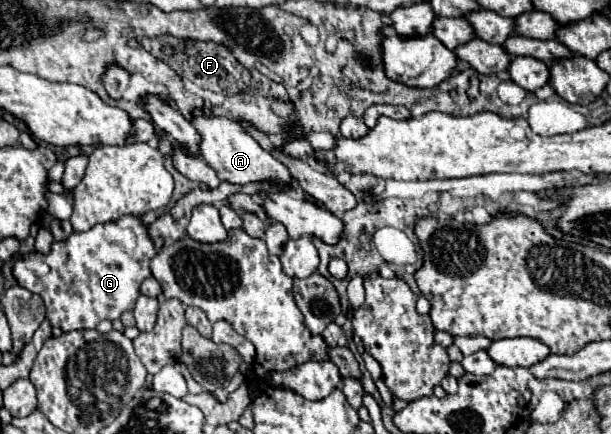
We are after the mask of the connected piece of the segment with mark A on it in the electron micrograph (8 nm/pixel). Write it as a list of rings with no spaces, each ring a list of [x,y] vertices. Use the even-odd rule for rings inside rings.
[[[194,108],[192,110],[192,124],[198,128],[198,134],[202,136],[202,144],[200,144],[200,154],[202,158],[216,170],[220,180],[228,180],[234,184],[246,184],[246,182],[254,182],[254,180],[266,180],[272,178],[278,184],[282,182],[290,182],[290,172],[288,168],[278,162],[270,152],[262,150],[260,144],[244,132],[244,128],[226,118],[226,116],[214,116],[214,114],[204,114],[202,108]]]

